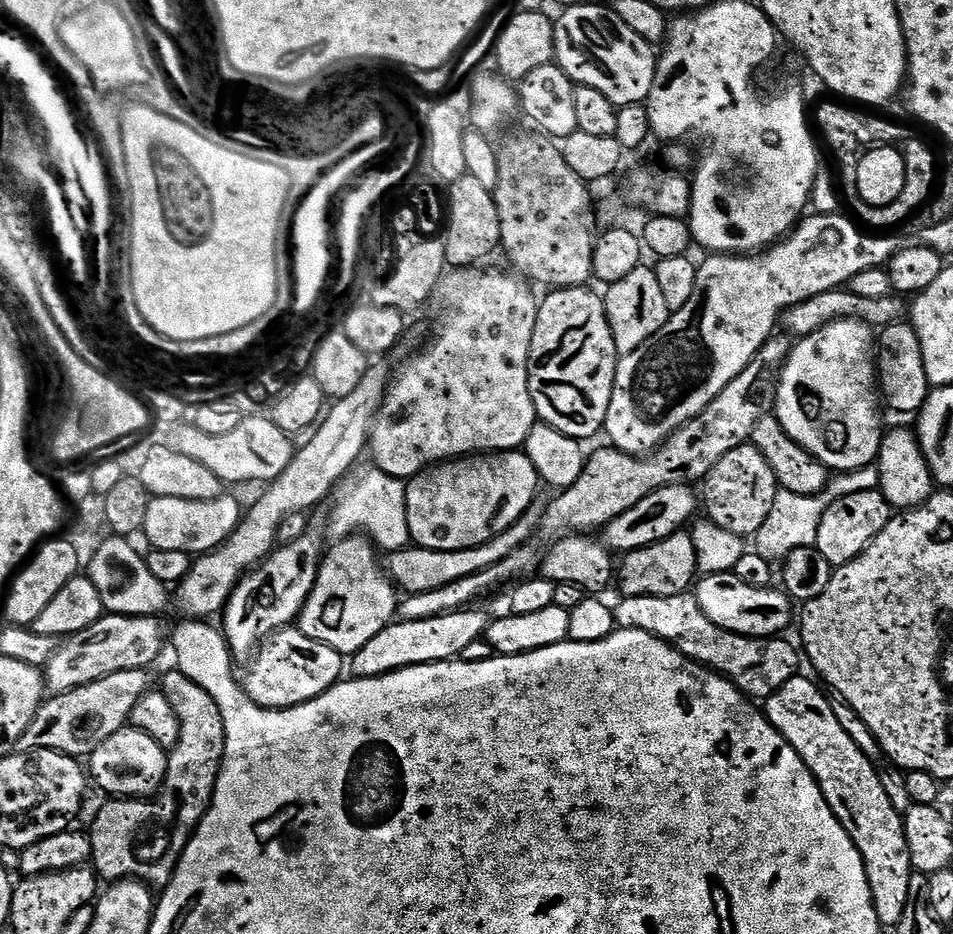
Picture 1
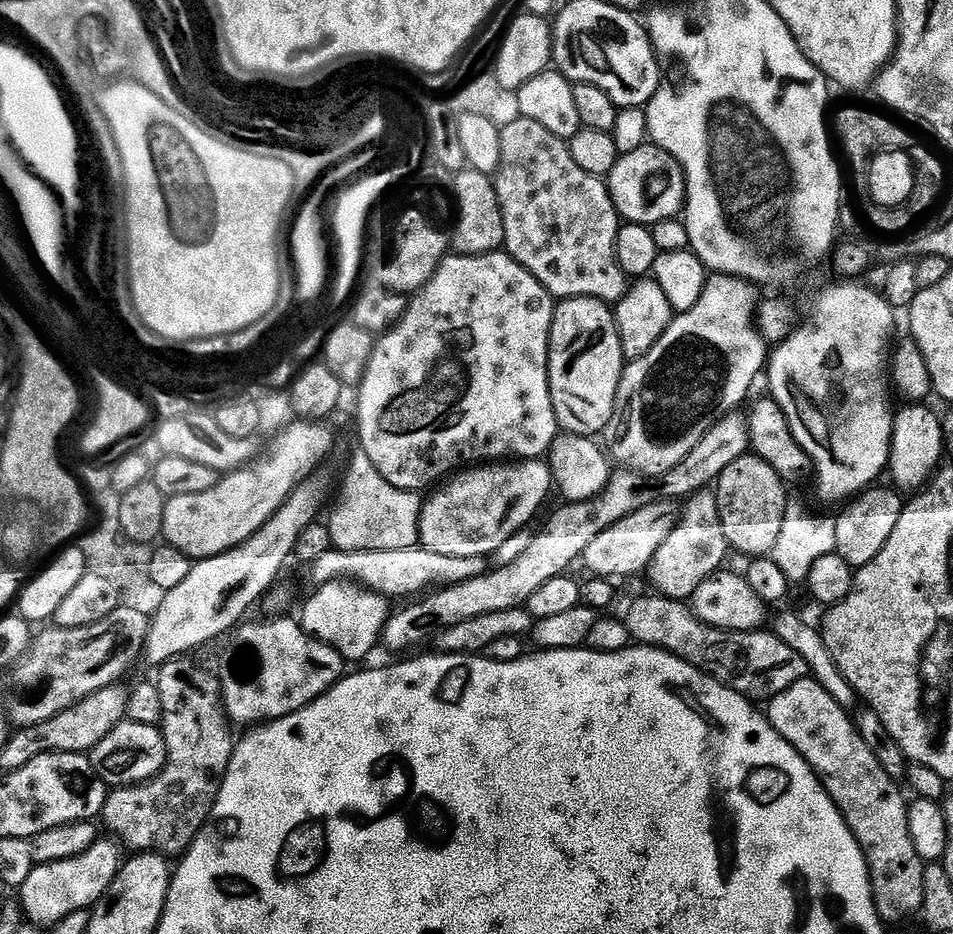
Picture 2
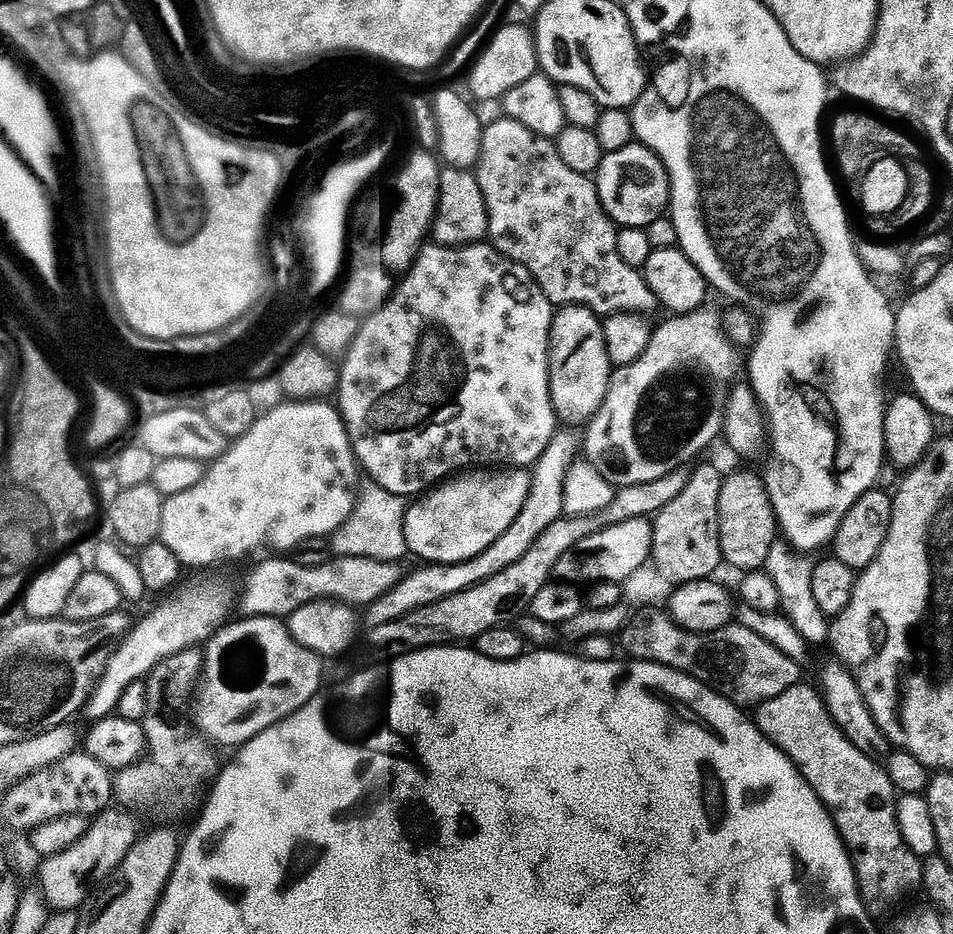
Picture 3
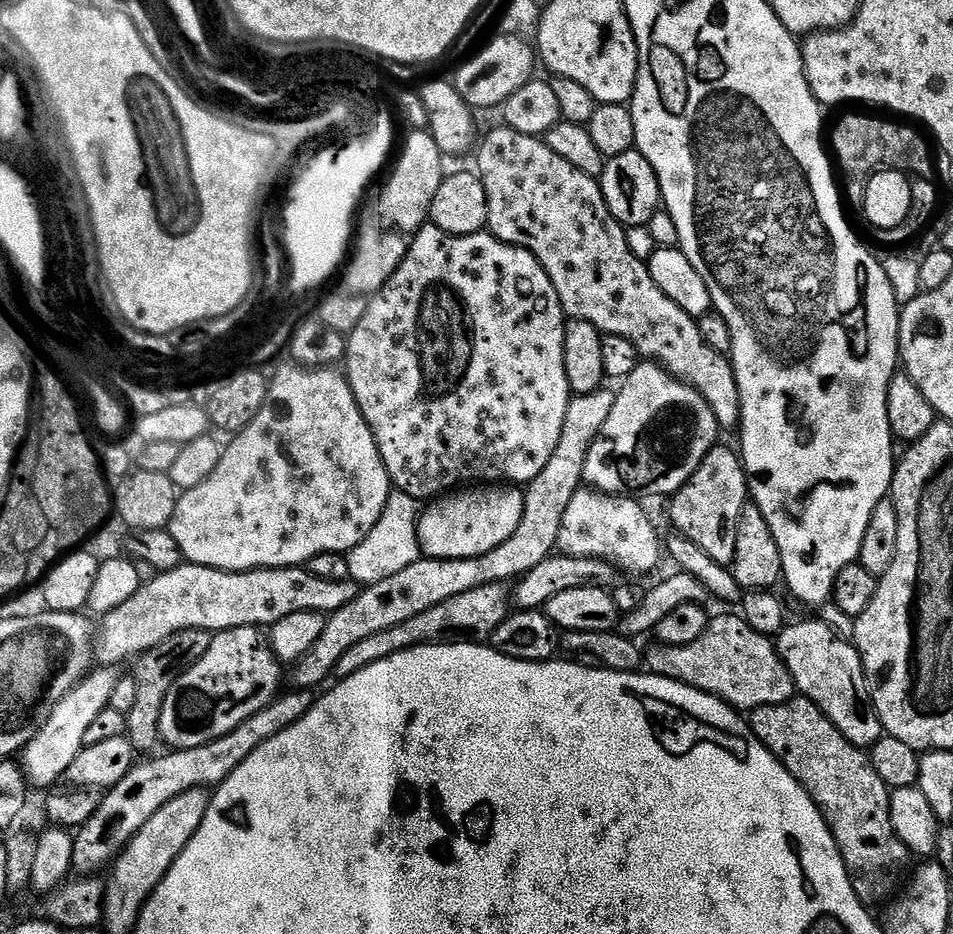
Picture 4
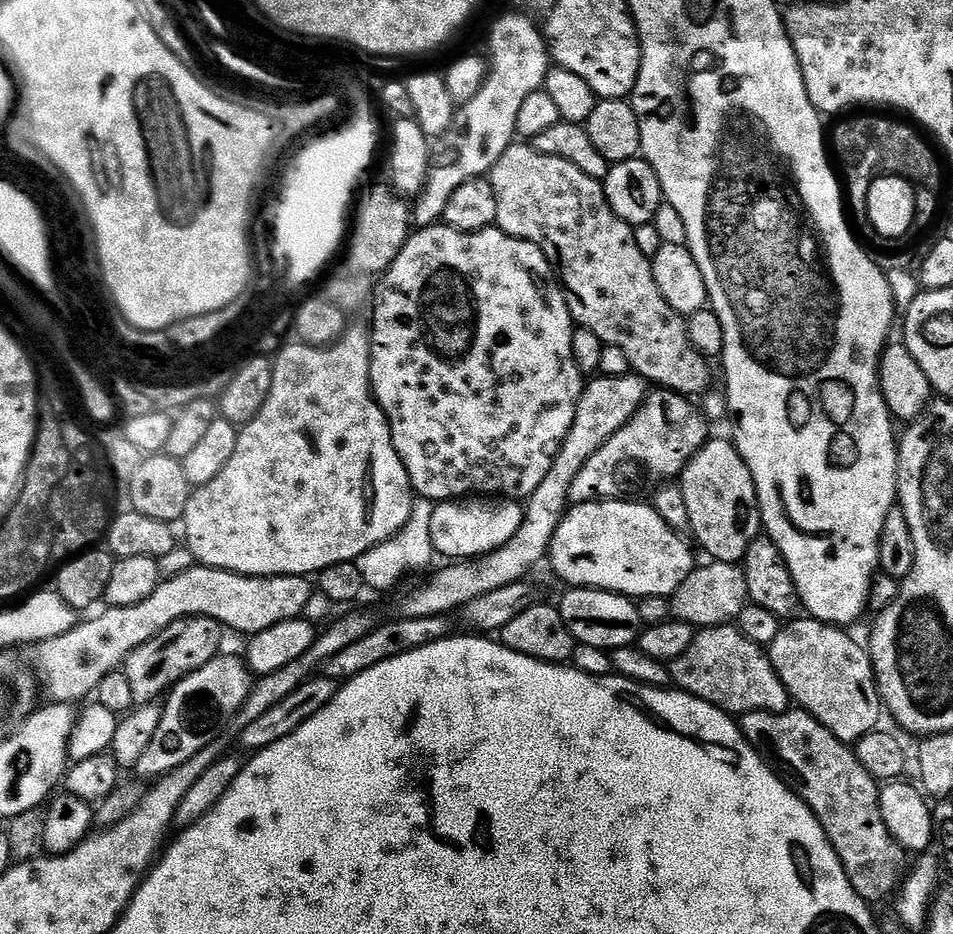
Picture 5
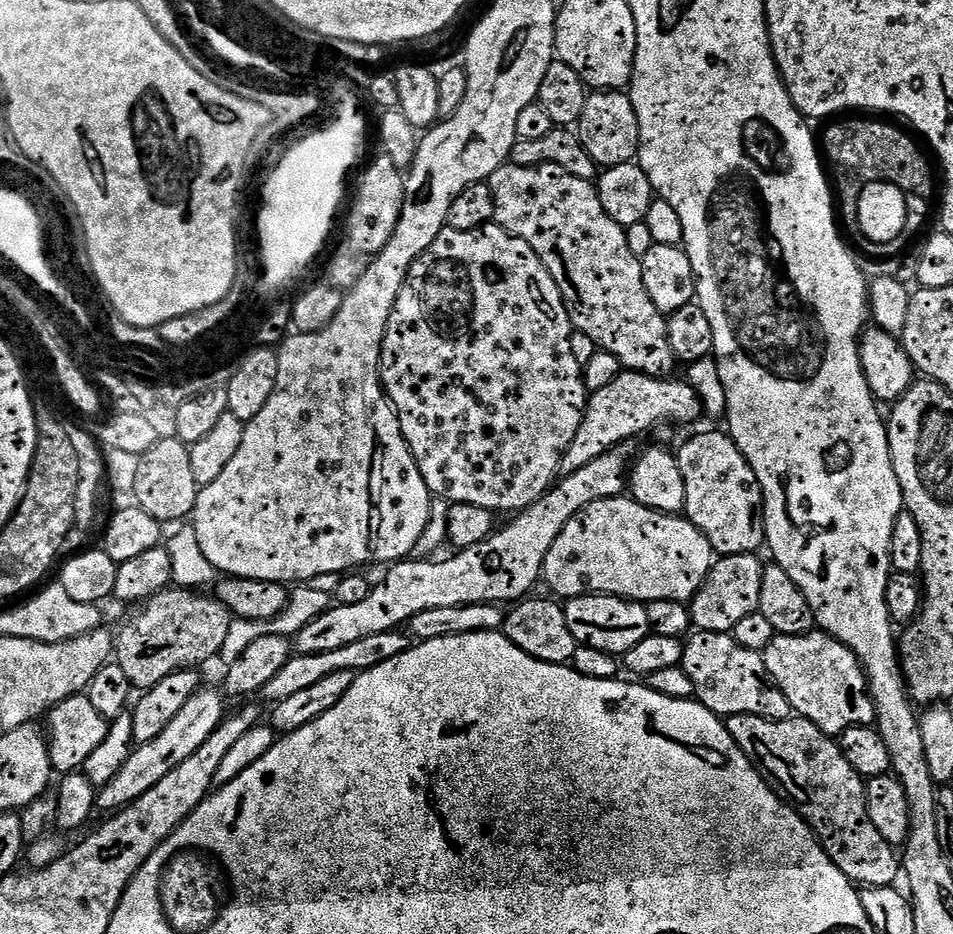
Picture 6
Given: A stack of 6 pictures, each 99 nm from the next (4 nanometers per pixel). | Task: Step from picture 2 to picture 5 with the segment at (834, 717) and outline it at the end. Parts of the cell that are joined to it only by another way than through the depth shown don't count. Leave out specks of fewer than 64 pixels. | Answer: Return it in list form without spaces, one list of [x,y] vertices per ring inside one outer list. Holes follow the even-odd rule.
[[[803,710],[746,712],[739,717],[738,723],[740,732],[748,739],[750,746],[772,765],[776,775],[793,792],[808,803],[822,830],[828,835],[828,841],[838,854],[846,870],[846,878],[850,878],[850,886],[854,886],[856,893],[865,902],[884,900],[888,895],[891,897],[906,876],[906,853],[903,846],[892,837],[890,830],[886,830],[886,822],[882,822],[881,785],[870,774],[866,774],[866,766],[858,762],[855,751]]]

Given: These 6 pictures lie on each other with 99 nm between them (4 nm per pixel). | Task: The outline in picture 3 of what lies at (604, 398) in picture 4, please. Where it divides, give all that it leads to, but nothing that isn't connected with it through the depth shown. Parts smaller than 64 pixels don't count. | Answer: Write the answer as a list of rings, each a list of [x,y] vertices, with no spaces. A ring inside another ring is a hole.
[[[564,426],[556,431],[550,446],[546,446],[546,454],[538,458],[530,472],[532,485],[526,498],[526,506],[522,506],[522,514],[514,518],[510,530],[506,530],[506,534],[502,534],[502,538],[498,538],[494,546],[460,564],[425,563],[423,566],[416,566],[420,568],[404,574],[392,590],[366,608],[367,627],[377,628],[414,610],[422,610],[422,606],[434,606],[434,602],[442,602],[442,598],[450,598],[450,594],[458,594],[470,586],[478,586],[478,582],[486,582],[486,578],[494,578],[494,574],[502,574],[506,566],[514,566],[514,562],[522,559],[526,550],[538,543],[554,526],[554,522],[564,516],[564,483],[582,452],[581,433],[576,433],[572,428],[575,427]]]

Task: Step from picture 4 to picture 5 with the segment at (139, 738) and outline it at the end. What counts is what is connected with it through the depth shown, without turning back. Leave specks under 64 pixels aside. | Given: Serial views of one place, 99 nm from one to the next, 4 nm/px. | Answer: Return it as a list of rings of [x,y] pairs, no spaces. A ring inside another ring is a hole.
[[[186,616],[174,621],[144,645],[138,646],[125,658],[122,671],[129,680],[133,705],[143,706],[159,701],[182,678],[194,674],[221,651],[222,625],[204,616]]]

